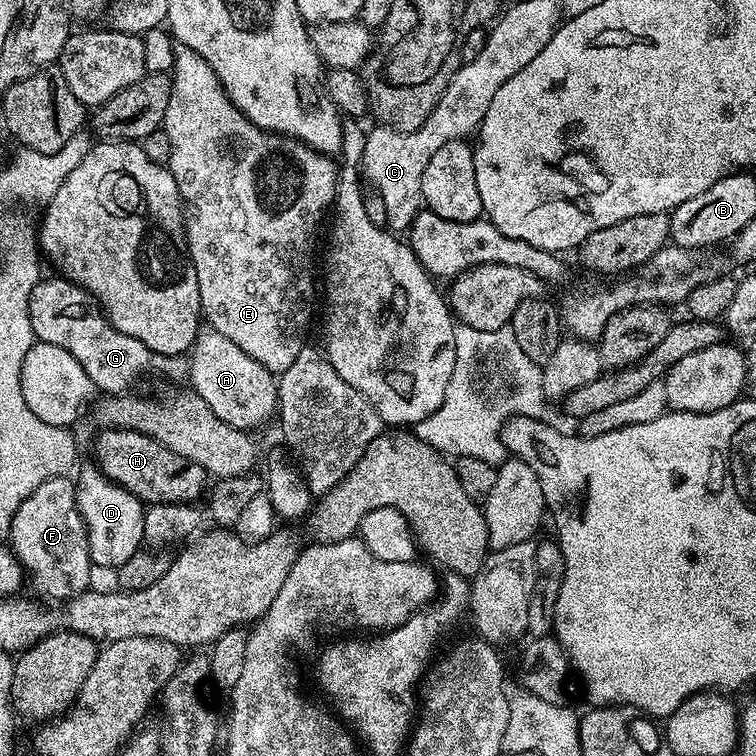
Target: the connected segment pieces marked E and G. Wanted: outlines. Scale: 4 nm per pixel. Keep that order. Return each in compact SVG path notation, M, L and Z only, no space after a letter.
M180 46L176 50L176 61L172 67L172 89L170 90L170 106L166 106L166 118L162 130L170 138L170 158L166 167L174 174L174 182L178 182L181 201L186 205L186 231L188 234L188 256L194 262L194 270L198 274L198 294L200 310L207 327L218 330L242 350L254 362L266 366L274 374L281 374L293 365L294 358L306 346L304 340L308 336L308 327L312 324L312 303L318 300L318 272L316 276L316 224L320 224L329 215L336 198L336 178L338 164L331 155L311 148L303 140L292 136L282 136L278 132L266 132L242 114L232 103L221 77L211 68L209 57L198 54L194 50Z
M41 278L34 290L30 290L30 326L37 341L62 346L78 360L94 388L104 394L127 393L139 376L163 370L165 357L151 352L138 338L130 338L130 334L122 334L108 323L99 304L85 288L79 288L73 280L55 279Z

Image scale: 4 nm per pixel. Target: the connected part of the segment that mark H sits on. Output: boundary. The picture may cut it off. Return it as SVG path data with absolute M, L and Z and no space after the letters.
M106 428L95 434L96 441L92 444L92 452L96 455L95 467L109 480L143 500L145 505L192 504L199 501L200 495L205 495L203 466L191 464L186 458L174 454L174 450L162 446L162 442L141 432L121 428Z

